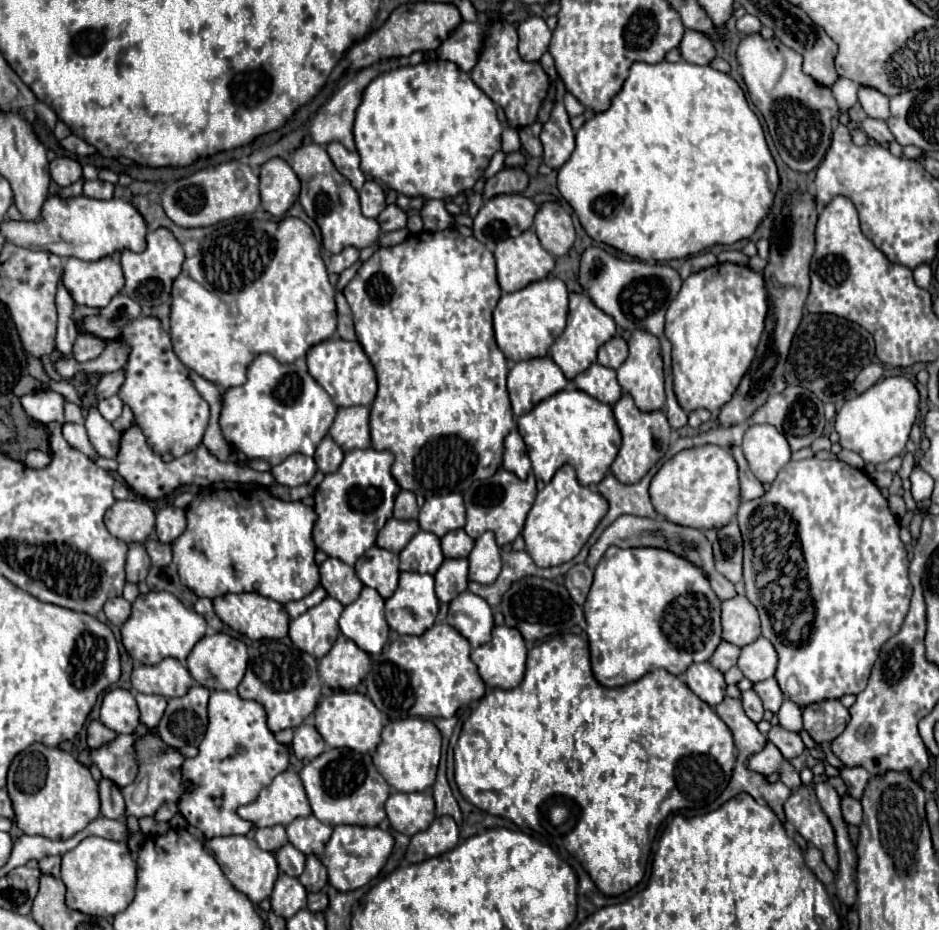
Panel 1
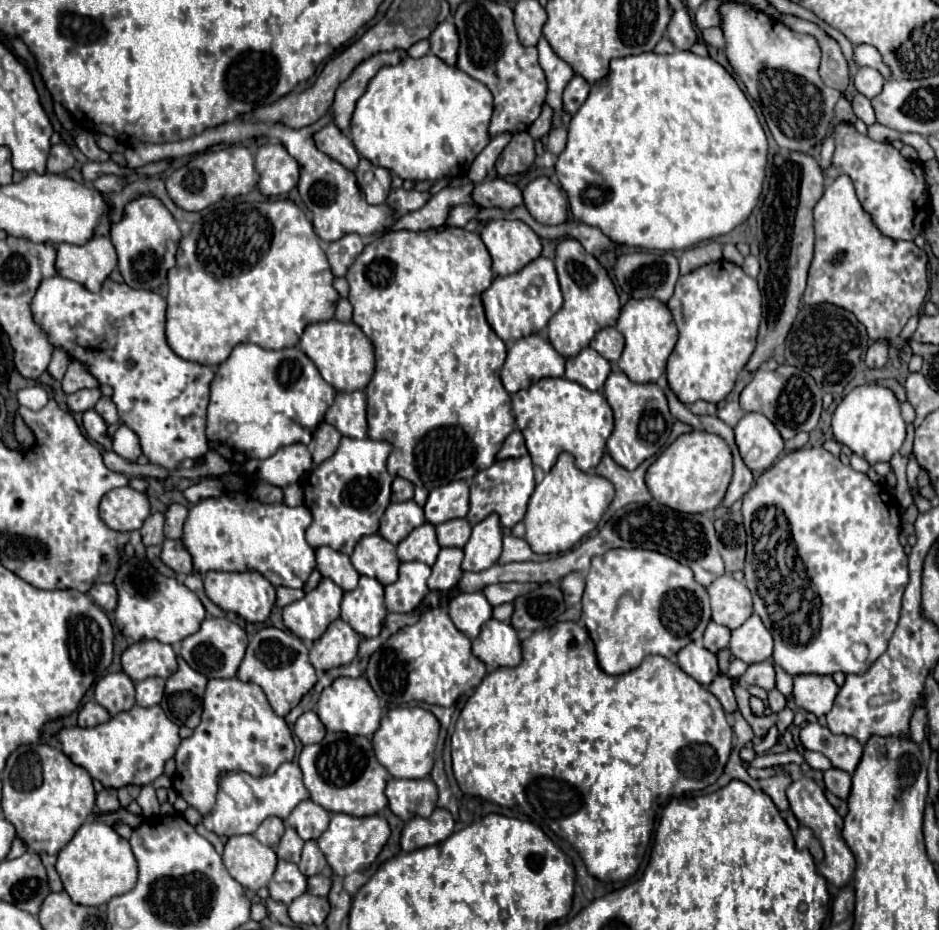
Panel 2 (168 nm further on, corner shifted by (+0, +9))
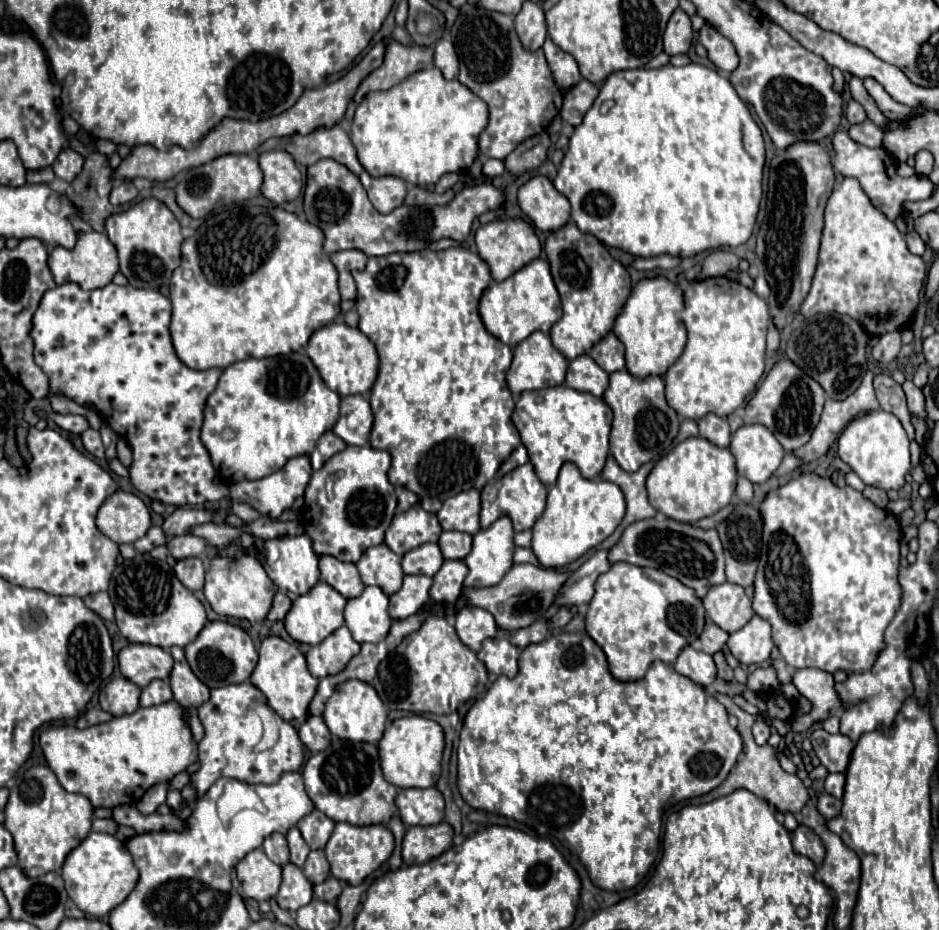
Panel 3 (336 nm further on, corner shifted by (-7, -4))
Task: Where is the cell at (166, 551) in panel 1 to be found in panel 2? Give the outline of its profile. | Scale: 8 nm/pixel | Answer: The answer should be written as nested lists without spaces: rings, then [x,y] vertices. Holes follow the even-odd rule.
[[[164,539],[162,543],[162,561],[172,567],[178,575],[188,575],[192,573],[192,557],[190,553],[184,549],[182,541],[174,541],[174,539]]]

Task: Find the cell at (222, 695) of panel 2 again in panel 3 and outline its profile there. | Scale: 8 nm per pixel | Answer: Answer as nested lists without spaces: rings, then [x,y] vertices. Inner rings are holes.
[[[249,680],[243,684],[229,684],[223,688],[213,688],[211,698],[197,708],[197,714],[205,726],[205,738],[199,742],[199,762],[201,768],[191,776],[191,784],[197,788],[197,794],[203,796],[209,786],[225,776],[235,778],[247,784],[271,784],[277,782],[283,772],[299,770],[303,764],[303,744],[297,734],[291,732],[291,726],[283,726],[285,722],[277,718],[279,740],[275,746],[267,750],[255,748],[261,742],[261,734],[255,736],[251,732],[251,724],[255,720],[255,706],[265,704],[267,698],[259,688],[255,688]]]

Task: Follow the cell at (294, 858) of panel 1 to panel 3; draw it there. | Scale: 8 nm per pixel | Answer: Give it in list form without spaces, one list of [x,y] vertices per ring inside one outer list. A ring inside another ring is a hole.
[[[291,828],[287,832],[287,842],[289,842],[289,850],[291,850],[291,862],[297,864],[299,868],[303,868],[305,864],[305,858],[309,854],[309,848],[301,836],[301,832],[297,828]]]

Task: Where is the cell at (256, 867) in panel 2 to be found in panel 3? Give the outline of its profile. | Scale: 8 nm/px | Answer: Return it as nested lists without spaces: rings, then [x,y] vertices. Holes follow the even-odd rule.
[[[261,848],[249,852],[235,870],[241,882],[241,894],[245,898],[261,902],[271,900],[277,894],[281,882],[281,866],[267,860]]]

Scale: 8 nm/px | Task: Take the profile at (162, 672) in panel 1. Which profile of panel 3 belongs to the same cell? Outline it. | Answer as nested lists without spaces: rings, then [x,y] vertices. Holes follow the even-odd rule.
[[[127,644],[119,654],[119,670],[137,686],[147,686],[155,678],[169,678],[173,658],[167,650],[151,644]]]

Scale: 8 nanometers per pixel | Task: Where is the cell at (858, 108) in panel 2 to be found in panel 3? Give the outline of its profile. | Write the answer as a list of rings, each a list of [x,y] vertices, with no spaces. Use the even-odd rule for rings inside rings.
[[[851,100],[847,106],[845,106],[845,116],[847,116],[847,120],[851,122],[851,124],[859,124],[859,122],[863,122],[865,120],[865,110],[863,110],[863,106],[859,104],[859,102],[855,102],[855,100]]]

